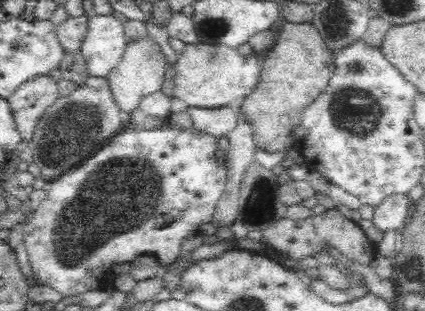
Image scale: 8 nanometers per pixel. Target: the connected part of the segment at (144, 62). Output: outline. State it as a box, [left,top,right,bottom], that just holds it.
[106,35,167,114]

